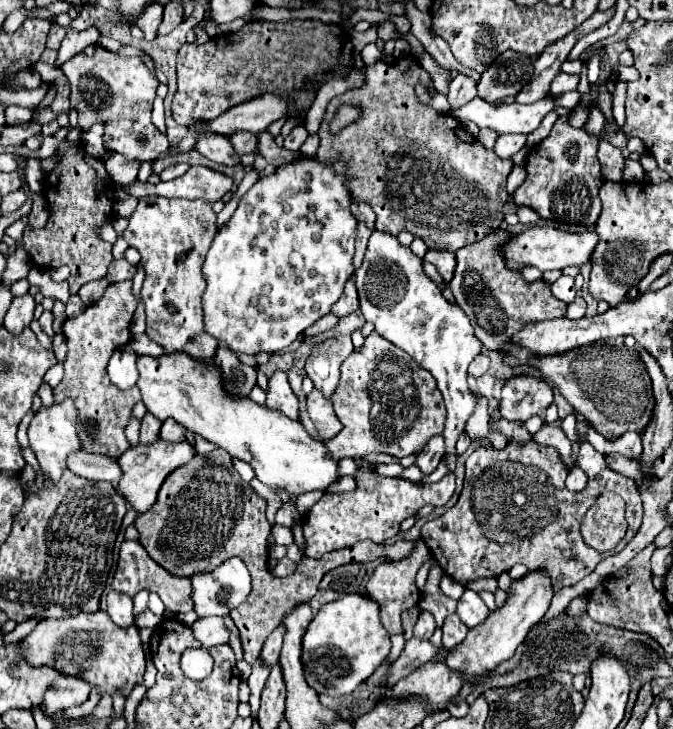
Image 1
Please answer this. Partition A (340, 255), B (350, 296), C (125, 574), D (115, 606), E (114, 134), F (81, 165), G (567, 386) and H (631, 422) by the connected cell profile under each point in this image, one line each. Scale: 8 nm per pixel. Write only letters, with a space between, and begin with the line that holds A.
A
B
C
D
E
F
G H

